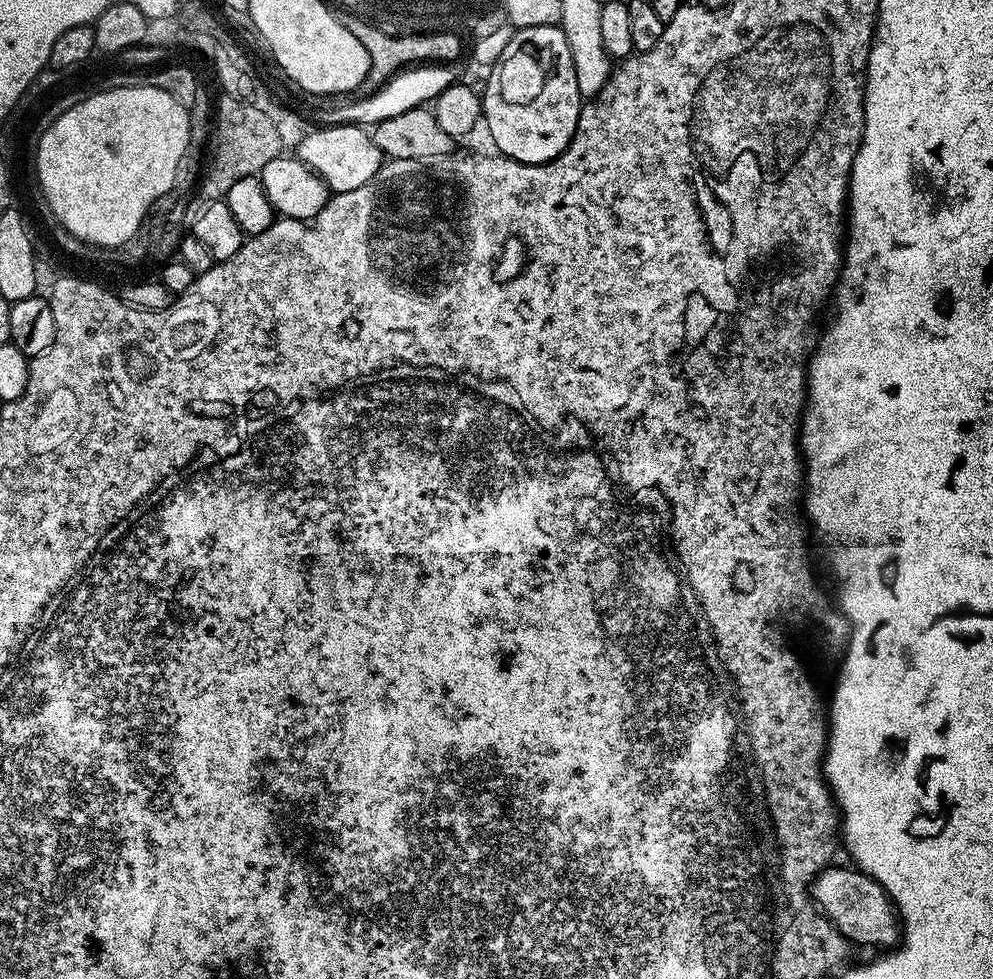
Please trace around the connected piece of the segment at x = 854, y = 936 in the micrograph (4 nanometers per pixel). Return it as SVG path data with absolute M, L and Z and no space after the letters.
M829 866L817 876L813 882L812 898L816 901L816 907L828 917L828 921L837 928L840 933L853 945L869 944L876 950L888 950L899 945L902 940L902 925L895 904L888 896L888 891L872 876L867 876L855 866L848 868L836 868Z

